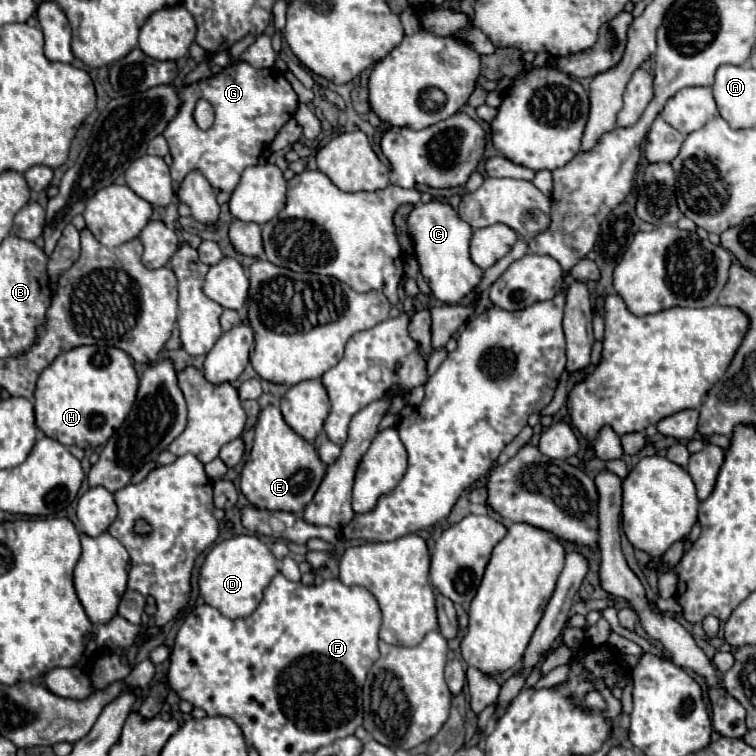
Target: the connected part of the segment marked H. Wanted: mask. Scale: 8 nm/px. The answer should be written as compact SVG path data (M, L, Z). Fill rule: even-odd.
M83 345L59 355L43 369L35 389L37 427L63 445L93 449L121 427L131 411L139 387L133 359L117 347Z

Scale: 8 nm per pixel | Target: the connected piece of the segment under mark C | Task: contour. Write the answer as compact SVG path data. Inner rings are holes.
M431 201L421 203L409 213L409 237L413 239L417 259L421 265L421 271L425 279L429 281L429 287L433 295L447 303L459 303L465 295L469 295L477 283L483 277L483 271L471 261L469 257L469 241L471 241L471 225L467 225L459 215L453 211L449 203Z

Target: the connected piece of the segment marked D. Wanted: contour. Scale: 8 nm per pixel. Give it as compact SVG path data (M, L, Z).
M235 535L215 543L207 553L199 571L199 591L207 605L219 609L229 619L239 619L251 615L251 611L259 607L265 587L277 573L277 559L263 541L259 541L255 535Z

